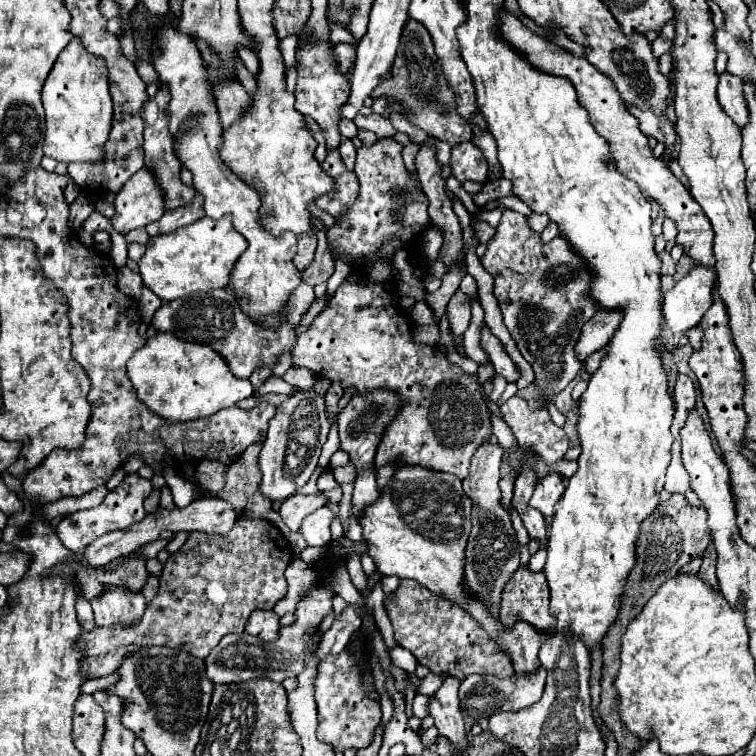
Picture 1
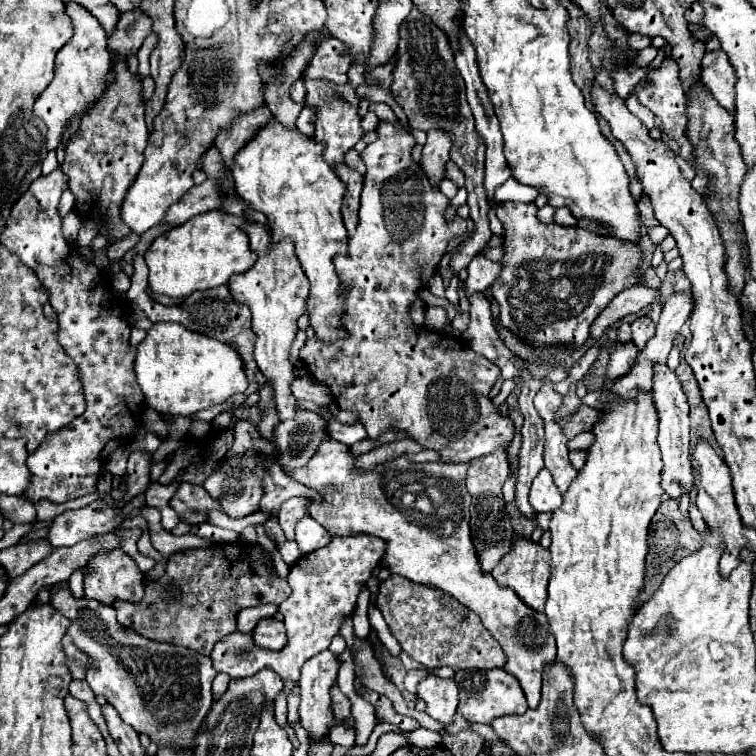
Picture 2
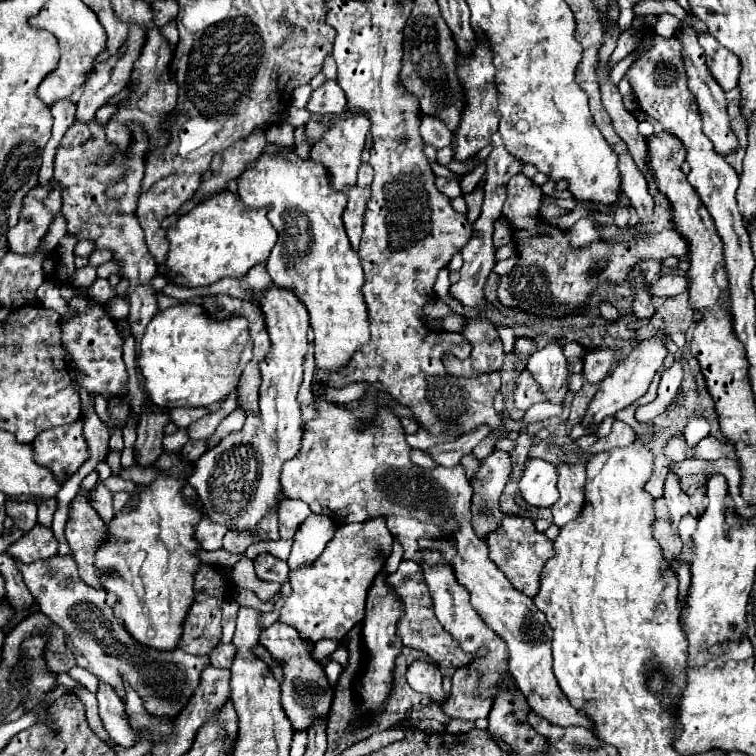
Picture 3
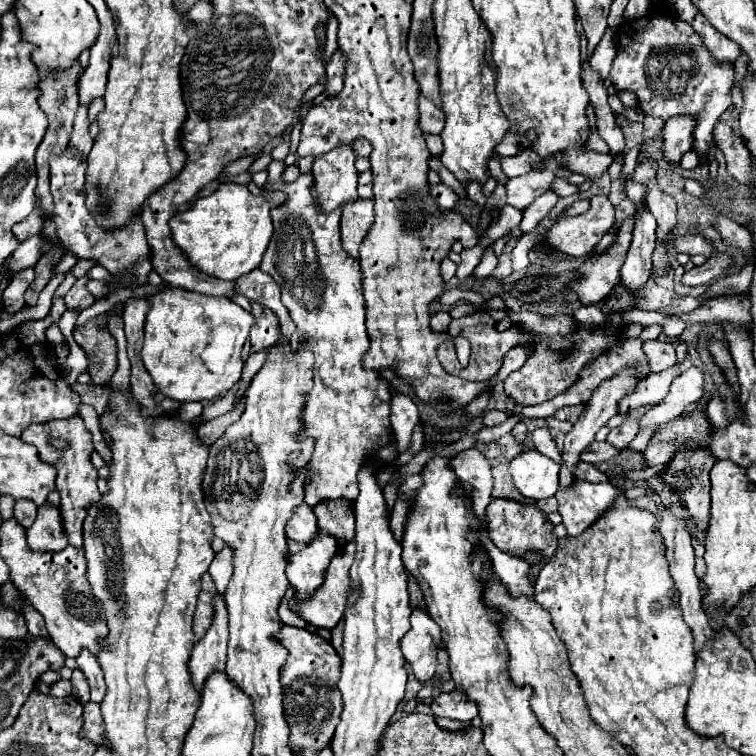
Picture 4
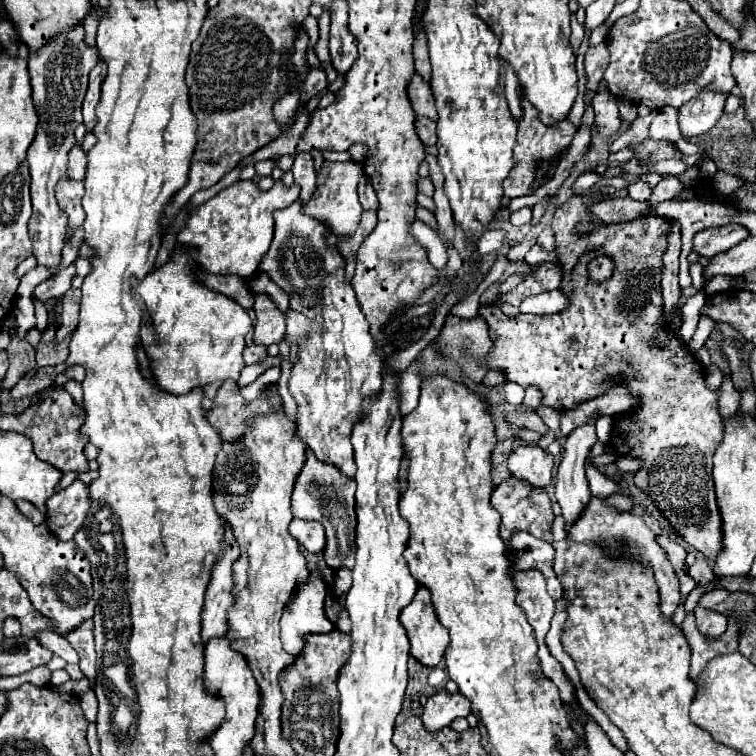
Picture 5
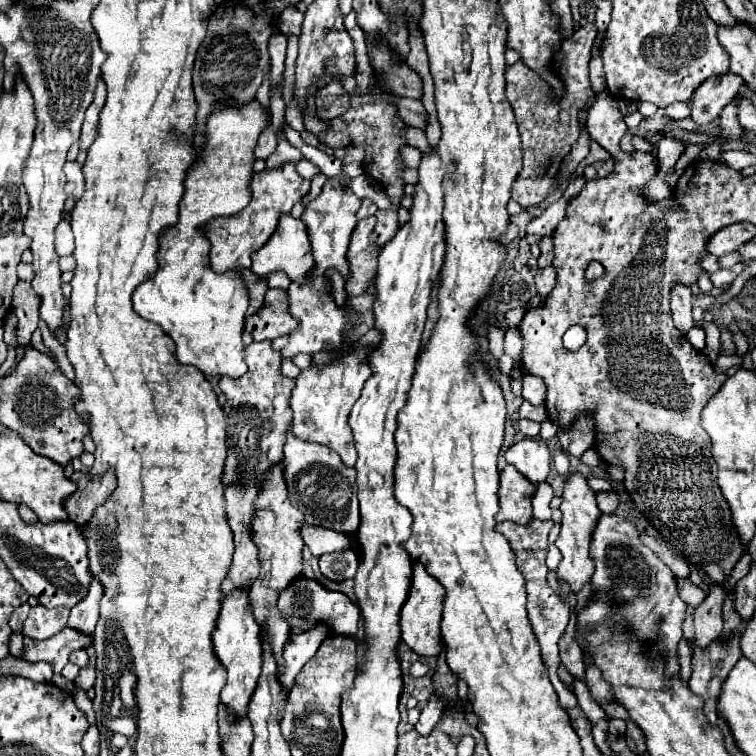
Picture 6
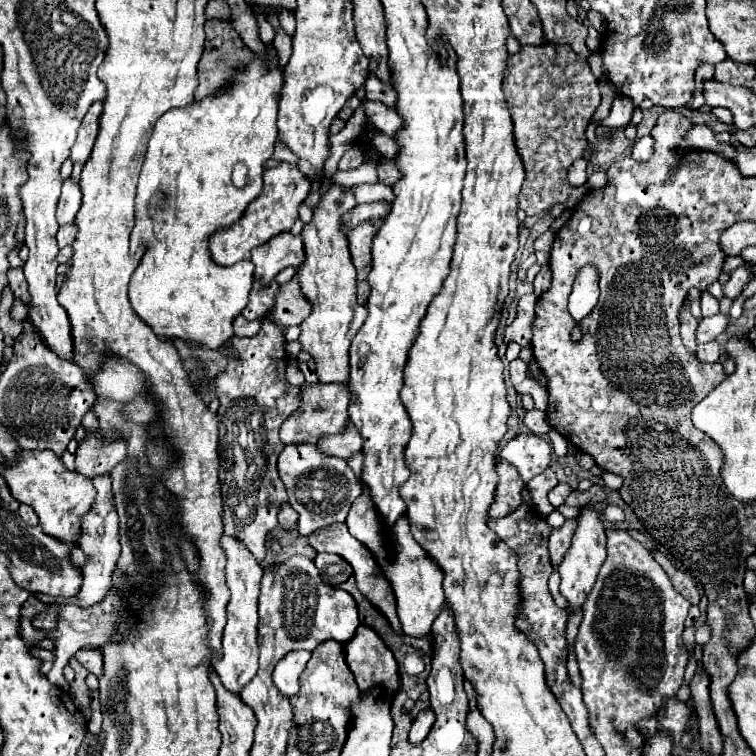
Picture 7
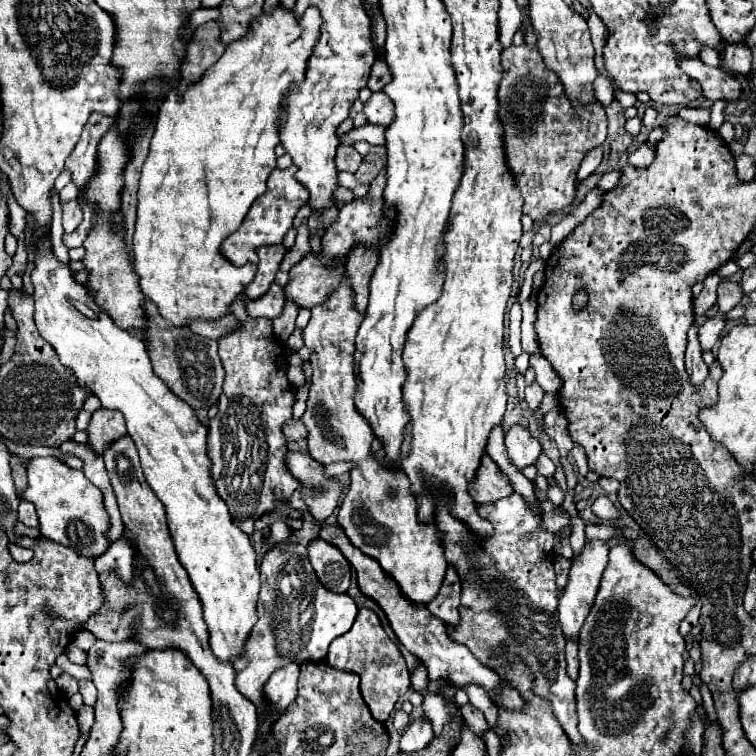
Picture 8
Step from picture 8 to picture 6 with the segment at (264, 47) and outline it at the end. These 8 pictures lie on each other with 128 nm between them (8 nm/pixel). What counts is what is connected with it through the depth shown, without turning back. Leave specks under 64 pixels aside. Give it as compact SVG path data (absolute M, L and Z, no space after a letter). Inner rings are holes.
M256 98L242 106L219 107L206 118L204 130L204 146L196 152L194 162L186 172L186 192L180 202L180 220L178 224L168 228L168 236L162 238L160 252L158 252L158 270L152 274L150 280L144 280L132 294L134 312L140 314L144 320L158 324L176 344L174 356L180 364L192 364L202 370L206 376L232 376L240 378L246 374L244 362L244 344L242 344L242 330L244 330L244 316L248 308L248 288L240 270L226 270L216 274L210 270L208 250L210 242L204 236L204 226L208 220L218 216L232 216L244 210L250 202L250 182L252 182L252 166L256 162L254 148L258 144L260 134L268 126L270 110L264 108Z

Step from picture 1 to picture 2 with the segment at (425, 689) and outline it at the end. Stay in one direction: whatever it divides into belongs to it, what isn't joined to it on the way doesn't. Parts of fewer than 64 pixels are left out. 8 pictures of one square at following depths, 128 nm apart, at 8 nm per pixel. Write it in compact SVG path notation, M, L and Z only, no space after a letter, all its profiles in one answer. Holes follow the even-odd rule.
M410 670L407 672L404 679L404 686L409 692L416 694L418 684L428 676L429 672L423 670Z

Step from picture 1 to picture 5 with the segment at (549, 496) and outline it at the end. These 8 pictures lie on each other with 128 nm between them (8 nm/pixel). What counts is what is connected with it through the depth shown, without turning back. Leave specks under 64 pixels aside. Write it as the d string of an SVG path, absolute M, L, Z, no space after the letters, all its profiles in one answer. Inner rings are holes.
M524 444L518 446L508 458L508 470L512 476L522 478L530 486L548 486L552 480L554 458L540 446Z

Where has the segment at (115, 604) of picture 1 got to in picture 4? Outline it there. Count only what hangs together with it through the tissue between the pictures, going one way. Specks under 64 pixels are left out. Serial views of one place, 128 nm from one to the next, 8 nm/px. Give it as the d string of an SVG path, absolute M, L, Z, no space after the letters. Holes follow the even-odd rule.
M72 416L72 418L64 418L64 420L52 420L46 424L32 424L28 426L22 436L24 442L34 444L38 448L38 454L44 462L52 464L58 468L58 476L56 476L56 488L62 496L60 502L60 510L62 510L62 518L64 518L64 530L68 536L68 542L72 546L82 546L82 538L80 538L80 530L82 530L82 520L88 508L88 502L96 502L96 498L100 498L96 480L96 468L90 462L90 452L92 452L92 434L86 430L84 420L80 416ZM52 440L64 440L68 446L66 448L54 448Z

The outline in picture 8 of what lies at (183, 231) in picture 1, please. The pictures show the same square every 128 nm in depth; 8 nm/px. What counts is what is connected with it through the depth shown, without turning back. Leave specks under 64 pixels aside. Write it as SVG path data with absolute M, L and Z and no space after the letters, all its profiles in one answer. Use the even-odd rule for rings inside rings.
M290 166L286 170L274 168L268 176L268 190L260 198L256 198L256 202L248 210L242 226L222 242L222 254L234 266L242 266L246 262L256 262L258 260L256 250L260 246L278 246L278 244L282 244L286 232L292 226L292 220L294 220L296 212L308 202L308 190L304 190L304 186L300 186L300 182L294 178L296 170L298 170L296 166Z

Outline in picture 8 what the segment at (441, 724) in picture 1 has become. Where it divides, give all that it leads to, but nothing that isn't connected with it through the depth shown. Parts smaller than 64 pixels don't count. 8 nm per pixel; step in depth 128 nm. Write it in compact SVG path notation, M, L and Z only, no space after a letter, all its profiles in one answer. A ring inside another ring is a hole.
M342 280L324 304L312 308L312 318L302 332L304 344L310 348L310 362L314 368L306 412L302 416L308 430L308 452L324 466L332 462L356 464L350 470L350 486L338 510L338 524L362 554L380 562L384 572L402 586L400 590L404 590L406 598L428 604L440 588L448 562L442 552L438 528L418 520L418 502L408 476L402 470L382 466L374 458L374 430L354 406L354 340L362 318L364 314L352 308L352 290L348 282Z

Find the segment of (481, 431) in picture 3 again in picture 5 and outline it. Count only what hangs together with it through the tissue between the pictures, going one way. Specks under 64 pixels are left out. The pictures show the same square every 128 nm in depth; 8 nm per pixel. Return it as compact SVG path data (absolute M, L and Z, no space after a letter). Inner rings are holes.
M524 410L524 412L506 412L506 420L514 422L518 426L526 426L530 430L536 430L540 434L544 434L548 430L548 426L542 422L542 418L534 412L534 410Z

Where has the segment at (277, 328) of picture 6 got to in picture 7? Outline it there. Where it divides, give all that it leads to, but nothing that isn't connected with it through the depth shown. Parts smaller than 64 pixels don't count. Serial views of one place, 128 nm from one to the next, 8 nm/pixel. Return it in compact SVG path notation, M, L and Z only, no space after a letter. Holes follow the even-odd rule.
M292 278L288 284L280 286L276 294L274 310L268 318L272 318L276 324L282 326L294 326L294 324L302 324L304 318L308 318L310 310L312 310L310 302L302 294L298 278ZM242 316L234 318L234 336L252 336L260 330L260 322L248 322Z

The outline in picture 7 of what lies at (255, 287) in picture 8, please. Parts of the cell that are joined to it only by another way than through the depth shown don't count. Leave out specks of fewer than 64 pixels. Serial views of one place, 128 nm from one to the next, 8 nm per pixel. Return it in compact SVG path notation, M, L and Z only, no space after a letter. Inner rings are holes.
M290 232L278 234L276 238L272 238L272 242L266 242L264 246L252 250L252 262L256 266L256 280L260 284L270 284L280 270L288 266L298 268L304 262L302 238L292 236Z

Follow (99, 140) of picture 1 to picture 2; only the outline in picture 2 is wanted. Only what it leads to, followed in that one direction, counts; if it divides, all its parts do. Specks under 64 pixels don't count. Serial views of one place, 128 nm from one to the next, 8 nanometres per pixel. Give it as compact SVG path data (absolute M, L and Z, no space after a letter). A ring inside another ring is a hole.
M76 2L66 4L66 14L72 20L74 34L66 42L66 46L62 48L62 56L56 56L54 80L48 84L48 88L34 102L34 114L38 118L42 118L44 124L48 126L48 134L46 134L46 148L48 150L58 148L68 118L72 118L78 112L84 114L92 106L92 102L100 98L100 94L104 92L104 76L110 68L108 34L100 26L100 22L88 10L84 10L84 6L80 6Z

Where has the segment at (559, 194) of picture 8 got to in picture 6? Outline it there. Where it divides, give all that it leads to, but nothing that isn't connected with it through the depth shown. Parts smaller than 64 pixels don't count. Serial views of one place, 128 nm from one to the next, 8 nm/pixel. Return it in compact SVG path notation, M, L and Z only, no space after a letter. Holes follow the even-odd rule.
M594 24L578 26L574 36L562 40L560 50L554 54L556 60L552 62L552 70L564 84L564 94L560 98L556 98L556 92L548 86L548 82L536 70L528 68L522 60L506 68L506 98L516 114L524 150L524 170L520 172L520 178L512 188L512 198L522 208L540 206L540 202L544 202L550 194L554 194L562 186L562 182L558 180L560 164L564 156L568 156L572 144L578 140L582 130L578 114L596 102L596 92L590 86L590 74L588 74L594 38L596 38Z

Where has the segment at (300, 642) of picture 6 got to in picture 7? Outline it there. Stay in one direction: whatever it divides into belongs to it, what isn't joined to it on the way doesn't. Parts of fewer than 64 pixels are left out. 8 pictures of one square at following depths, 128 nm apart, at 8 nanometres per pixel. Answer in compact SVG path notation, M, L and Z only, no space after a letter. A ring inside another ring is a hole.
M298 650L292 654L286 654L278 664L272 674L272 680L280 694L284 696L294 696L298 692L298 678L302 670L306 668L306 662L310 660L310 652Z

